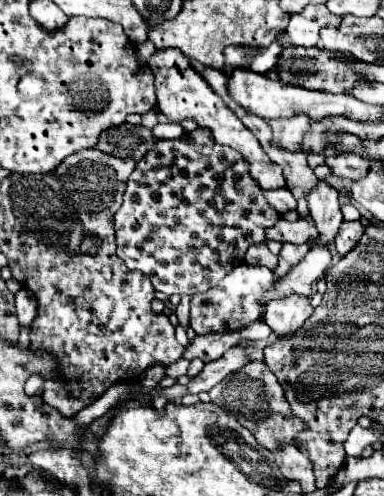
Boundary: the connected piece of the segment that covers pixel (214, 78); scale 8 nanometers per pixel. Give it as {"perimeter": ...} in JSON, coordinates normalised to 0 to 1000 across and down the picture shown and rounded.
{"perimeter":[[[500,129],[500,137],[521,141],[521,149],[552,169],[552,177],[563,177],[563,185],[573,185],[583,194],[583,161],[589,161],[589,153],[578,145],[563,145],[563,141],[547,141],[547,137],[521,137],[521,129]]]}

